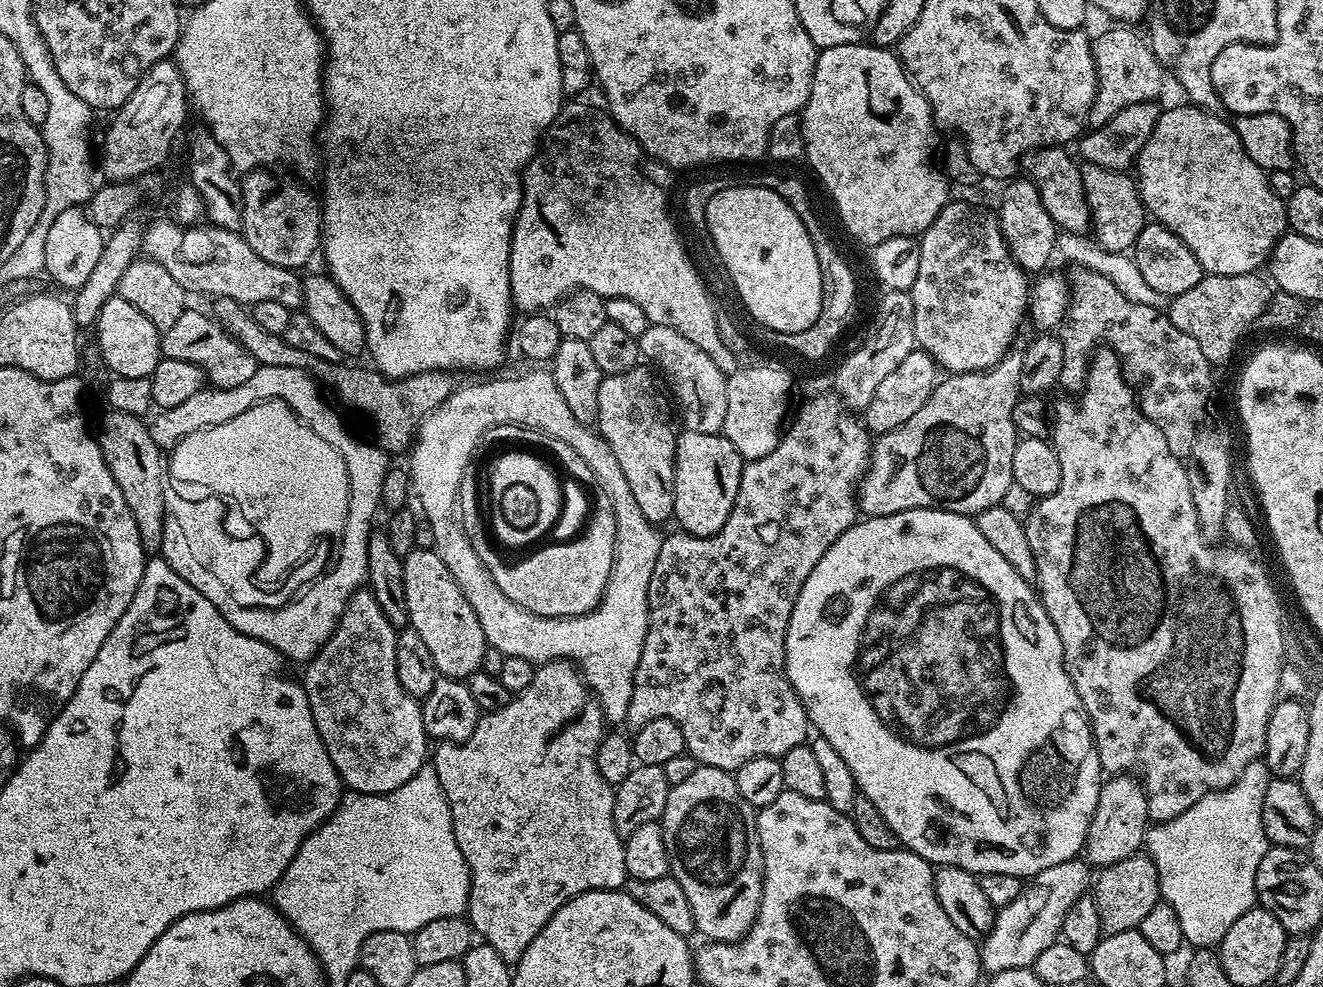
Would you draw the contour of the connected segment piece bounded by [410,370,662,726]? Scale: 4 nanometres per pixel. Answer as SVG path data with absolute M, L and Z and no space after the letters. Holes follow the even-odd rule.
M532 370L525 376L516 376L513 380L492 380L481 388L457 387L448 400L442 402L434 411L429 413L420 423L419 431L415 434L415 443L410 449L412 468L410 479L414 500L420 503L419 511L426 522L430 522L430 530L434 530L434 550L442 562L446 562L446 570L454 574L454 582L458 582L458 590L466 594L466 602L478 614L478 623L482 625L482 634L490 647L497 647L504 656L526 658L537 666L549 664L551 660L571 660L580 669L585 684L592 689L600 708L604 711L604 719L609 725L620 726L628 719L630 710L630 694L634 690L634 674L638 666L638 658L642 654L642 646L648 629L648 587L650 574L654 574L654 562L658 562L658 550L662 532L657 525L650 524L646 514L642 514L634 493L626 482L626 474L622 474L622 466L618 466L618 458L614 458L614 450L589 425L578 422L570 406L566 406L566 398L562 398L562 390L554 382L551 371ZM493 428L533 428L543 434L548 440L566 442L590 466L599 491L610 502L614 510L616 523L616 561L612 564L612 573L604 591L600 604L592 612L584 616L536 616L530 610L518 606L518 602L510 602L498 582L486 570L482 558L478 558L474 546L470 546L470 538L464 533L462 510L460 509L460 484L466 478L464 472L476 447L483 436L487 437Z

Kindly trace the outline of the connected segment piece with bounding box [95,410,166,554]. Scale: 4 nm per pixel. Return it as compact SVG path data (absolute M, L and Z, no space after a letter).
M111 410L105 411L100 420L100 432L95 433L96 443L102 450L102 458L108 464L130 514L138 526L140 541L145 553L156 554L160 547L165 547L164 539L164 501L166 499L166 456L156 445L150 434L148 424L134 414L122 414Z

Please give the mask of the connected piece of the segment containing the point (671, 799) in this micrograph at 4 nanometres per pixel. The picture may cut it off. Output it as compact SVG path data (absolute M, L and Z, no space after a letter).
M698 766L694 770L694 774L690 774L690 778L686 778L686 782L678 782L668 789L666 810L662 817L662 827L666 838L666 854L668 855L668 870L678 882L678 886L682 886L682 894L686 894L686 902L690 902L690 914L694 914L696 932L699 935L704 935L705 941L734 944L752 929L752 924L756 920L756 915L760 909L760 899L764 893L764 855L760 849L760 839L756 829L756 814L757 809L749 806L746 798L742 798L742 794L738 794L735 775L730 772L723 772L720 768Z

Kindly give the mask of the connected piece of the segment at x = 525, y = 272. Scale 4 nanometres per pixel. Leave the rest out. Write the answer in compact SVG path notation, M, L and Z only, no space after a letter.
M568 102L563 105L560 109L560 113L554 118L554 122L548 127L546 133L547 139L552 139L552 141L545 143L543 147L537 151L536 155L532 157L531 162L529 162L528 167L524 169L522 173L522 191L520 193L520 212L516 215L516 222L512 225L512 249L510 250L510 266L512 269L508 272L508 277L510 278L510 286L512 287L512 302L517 309L521 308L521 313L524 314L536 314L541 310L551 309L553 306L560 303L561 300L566 296L571 296L573 292L578 292L580 289L585 288L591 292L597 292L598 295L602 297L614 298L630 298L630 302L635 302L641 308L642 314L646 314L649 324L657 324L658 326L670 326L670 330L678 330L678 334L682 334L682 338L690 338L690 342L694 342L694 346L698 346L704 351L711 360L714 362L714 366L718 366L718 370L722 370L722 374L726 377L730 377L736 373L738 367L738 356L732 353L726 348L724 342L722 342L722 337L719 333L718 322L715 321L715 306L713 297L710 295L709 285L706 283L704 285L704 280L702 277L696 273L696 268L694 265L688 261L688 256L684 253L684 244L680 241L680 236L676 233L676 228L672 225L672 216L668 213L668 204L664 201L664 196L666 196L665 189L654 186L654 182L650 182L647 178L644 177L642 171L642 149L639 144L637 144L636 139L629 134L629 132L624 132L618 125L616 121L608 115L607 111L601 110L600 112L596 108L591 108L588 104L580 104L584 102Z

